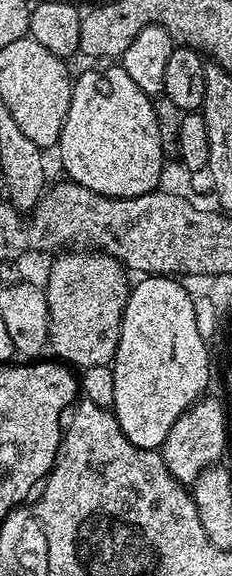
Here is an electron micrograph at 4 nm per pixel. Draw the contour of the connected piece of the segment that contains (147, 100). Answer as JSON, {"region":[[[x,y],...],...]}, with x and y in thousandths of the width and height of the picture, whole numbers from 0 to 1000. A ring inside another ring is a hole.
{"region":[[[517,116],[388,120],[341,134],[332,128],[315,149],[293,200],[241,253],[241,266],[267,271],[284,292],[280,306],[453,342],[582,342],[668,333],[698,307],[707,267],[651,163],[603,158]]]}

